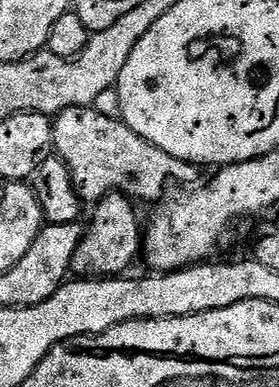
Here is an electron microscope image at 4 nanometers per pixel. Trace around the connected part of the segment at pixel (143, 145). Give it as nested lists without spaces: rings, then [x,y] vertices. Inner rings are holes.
[[[93,106],[67,108],[55,113],[52,147],[55,155],[66,162],[72,175],[72,185],[84,202],[100,201],[112,192],[124,193],[136,202],[156,202],[169,191],[168,183],[171,180],[177,180],[180,186],[197,183],[197,165],[174,158],[166,154],[166,150],[158,150],[158,146],[134,134],[134,130],[130,130],[123,120],[100,114]]]

